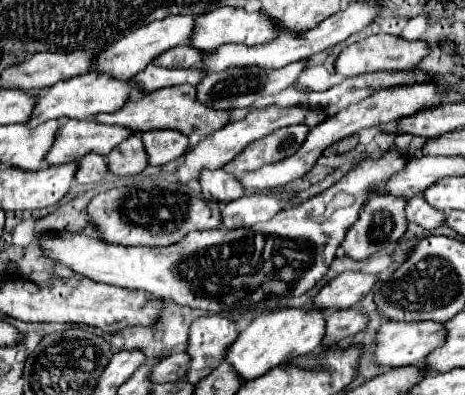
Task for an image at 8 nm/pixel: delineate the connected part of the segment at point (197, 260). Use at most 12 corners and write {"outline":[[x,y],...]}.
{"outline":[[395,151],[273,219],[123,247],[41,239],[81,277],[223,317],[325,275]]}

